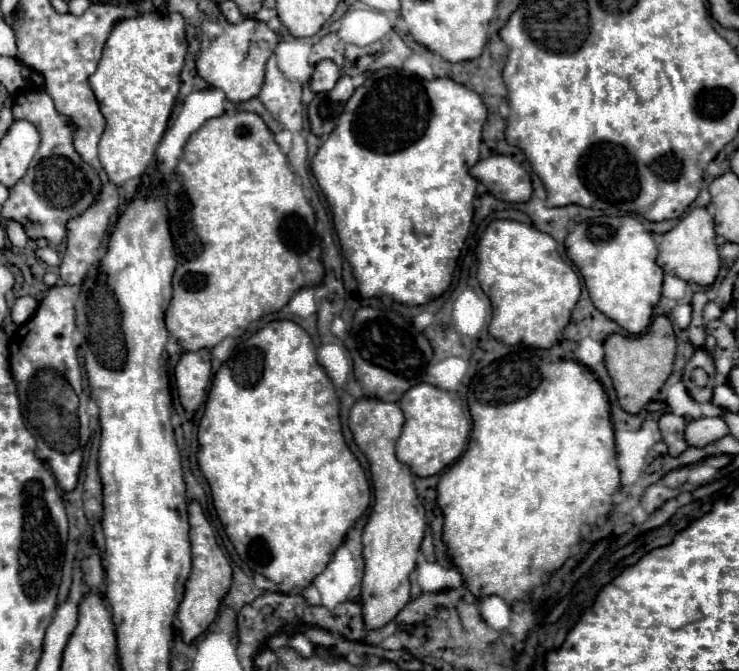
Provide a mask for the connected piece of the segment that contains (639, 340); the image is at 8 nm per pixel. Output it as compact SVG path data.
M656 316L648 330L640 336L622 336L610 334L604 340L604 362L612 384L618 394L620 406L630 412L638 414L664 386L666 378L672 372L672 364L676 358L676 336L668 316Z

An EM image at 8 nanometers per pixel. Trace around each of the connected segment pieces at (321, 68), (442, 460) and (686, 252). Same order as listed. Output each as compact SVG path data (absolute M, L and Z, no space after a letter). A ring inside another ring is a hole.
M320 60L320 64L316 64L316 70L312 74L310 88L312 92L328 92L336 86L340 76L342 72L340 68L336 68L336 64L332 64L332 60Z
M422 382L412 386L398 404L404 410L406 424L396 442L396 458L408 464L416 476L434 476L464 452L470 434L470 422L456 392L444 392L440 388L432 388L432 384Z
M692 208L670 232L662 236L662 242L658 244L658 264L666 274L678 276L686 282L696 282L700 286L710 286L716 280L720 258L714 232L714 218L706 208Z

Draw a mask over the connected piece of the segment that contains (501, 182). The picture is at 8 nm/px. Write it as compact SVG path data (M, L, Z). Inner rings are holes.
M492 154L472 166L472 176L480 180L490 194L506 202L526 202L532 194L530 174L506 154Z

